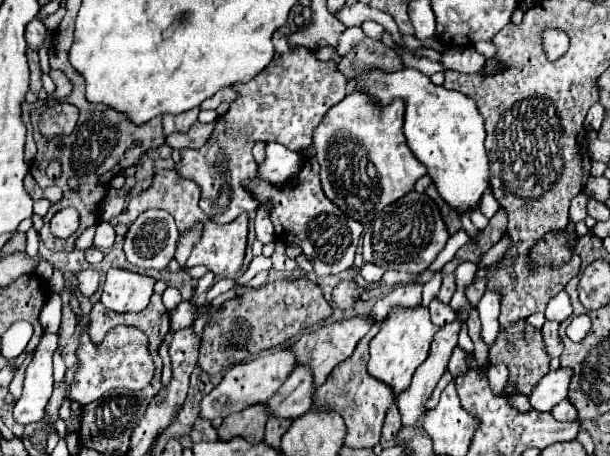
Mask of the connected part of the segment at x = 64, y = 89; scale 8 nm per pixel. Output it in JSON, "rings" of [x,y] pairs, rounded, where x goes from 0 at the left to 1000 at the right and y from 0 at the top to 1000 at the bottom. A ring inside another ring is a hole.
{"rings":[[[84,151],[82,158],[84,169],[92,186],[92,197],[85,211],[80,211],[80,217],[98,217],[111,211],[118,202],[118,180],[107,171],[107,162],[103,162],[98,154]]]}

